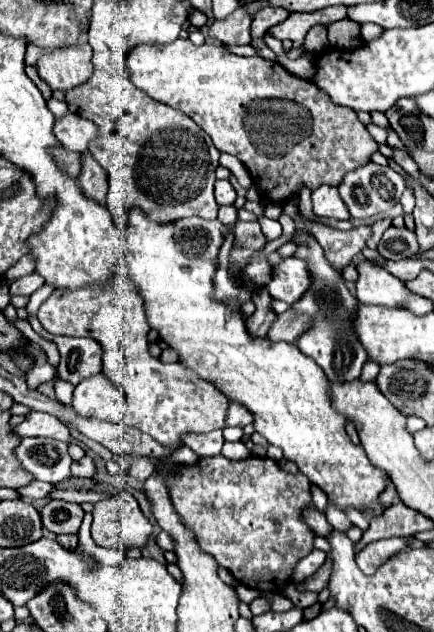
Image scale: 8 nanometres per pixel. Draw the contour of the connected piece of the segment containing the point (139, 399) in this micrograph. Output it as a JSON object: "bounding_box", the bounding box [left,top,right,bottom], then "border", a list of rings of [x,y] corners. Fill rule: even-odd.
{"bounding_box":[38,262,230,450],"border":[[[118,262],[114,266],[112,282],[106,288],[100,284],[86,284],[76,290],[56,288],[50,294],[50,298],[40,306],[38,320],[40,320],[42,328],[48,330],[50,334],[90,336],[102,344],[102,348],[104,348],[104,370],[102,372],[112,382],[122,386],[128,396],[128,410],[122,418],[124,424],[130,424],[130,426],[154,436],[154,440],[158,440],[160,444],[164,444],[166,448],[172,448],[172,450],[182,446],[180,436],[184,432],[212,432],[212,430],[224,428],[226,410],[228,410],[230,400],[214,384],[210,384],[208,380],[202,380],[200,376],[196,376],[196,372],[192,372],[190,368],[186,368],[182,364],[164,364],[158,358],[150,356],[150,352],[148,352],[150,324],[146,318],[144,298],[140,296],[138,286],[132,282],[130,272],[124,262]]]}

